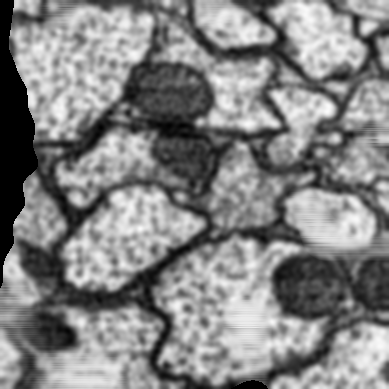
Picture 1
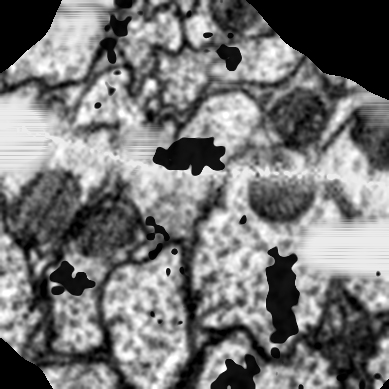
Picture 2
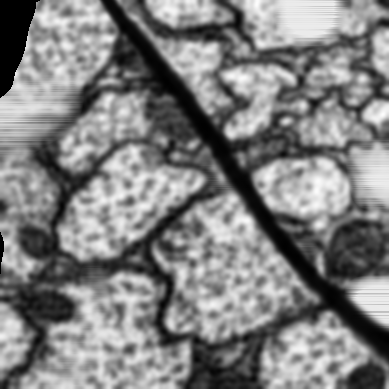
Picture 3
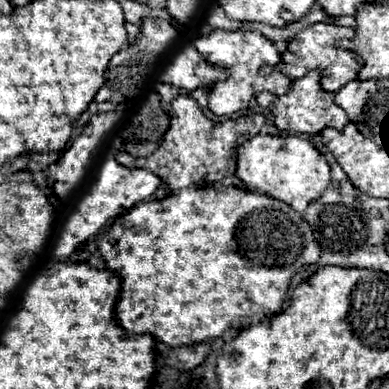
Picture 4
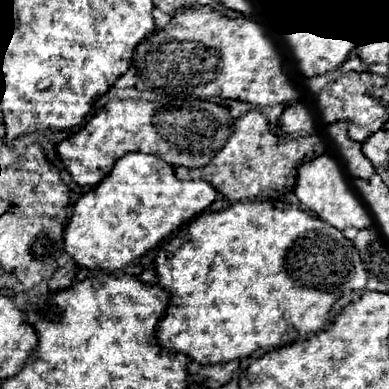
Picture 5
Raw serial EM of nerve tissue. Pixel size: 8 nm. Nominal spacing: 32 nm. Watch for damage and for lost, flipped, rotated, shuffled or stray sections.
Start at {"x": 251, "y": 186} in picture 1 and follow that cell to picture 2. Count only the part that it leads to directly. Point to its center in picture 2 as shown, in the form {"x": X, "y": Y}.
{"x": 171, "y": 198}

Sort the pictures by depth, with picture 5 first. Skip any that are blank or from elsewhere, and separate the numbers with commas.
5, 4, 3, 2, 1

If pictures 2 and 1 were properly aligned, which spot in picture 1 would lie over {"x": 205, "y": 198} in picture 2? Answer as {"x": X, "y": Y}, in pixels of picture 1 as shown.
{"x": 260, "y": 225}

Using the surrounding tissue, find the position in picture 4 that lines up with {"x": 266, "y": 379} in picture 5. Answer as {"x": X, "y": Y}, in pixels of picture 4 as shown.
{"x": 242, "y": 359}

